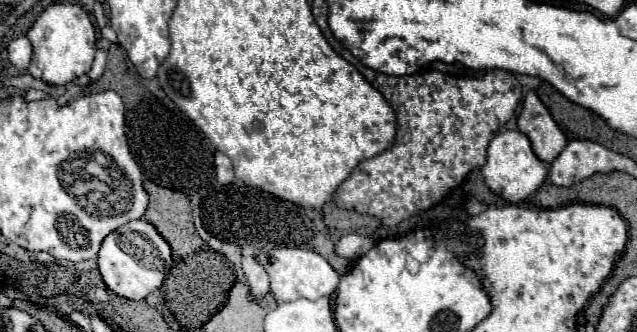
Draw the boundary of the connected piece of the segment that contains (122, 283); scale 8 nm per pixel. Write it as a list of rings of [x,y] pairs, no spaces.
[[[137,219],[123,225],[121,231],[113,231],[103,239],[97,255],[97,265],[105,285],[113,293],[125,299],[143,301],[151,291],[161,287],[167,271],[173,267],[173,259],[169,245],[165,239],[161,239],[157,229],[145,219]]]

